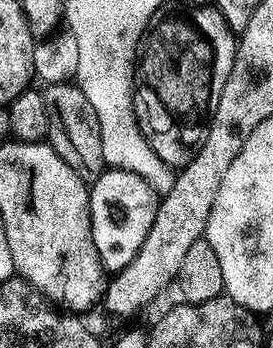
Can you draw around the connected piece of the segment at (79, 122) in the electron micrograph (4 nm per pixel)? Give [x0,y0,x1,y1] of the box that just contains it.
[45,81,107,180]

